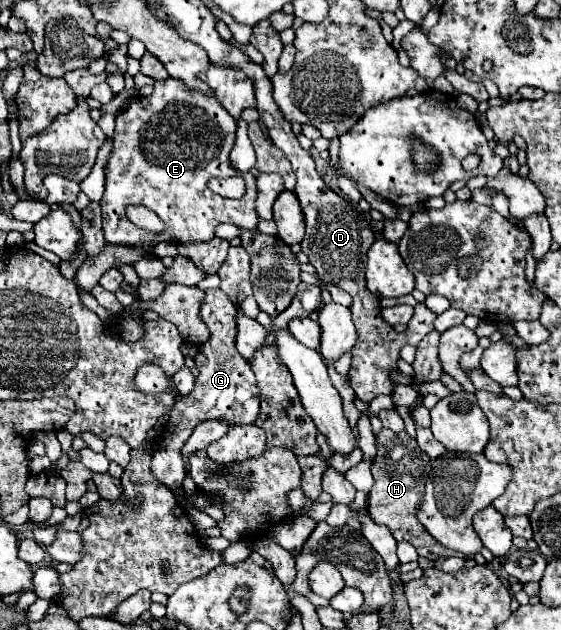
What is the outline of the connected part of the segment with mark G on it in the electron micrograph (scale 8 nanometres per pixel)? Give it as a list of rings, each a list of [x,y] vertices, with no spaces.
[[[208,289],[204,305],[200,307],[200,317],[210,329],[210,341],[198,349],[198,355],[194,359],[200,371],[200,375],[196,377],[196,387],[192,393],[176,401],[168,425],[162,429],[160,437],[156,439],[156,451],[152,453],[152,465],[150,465],[154,477],[172,491],[182,487],[182,479],[186,475],[186,463],[182,461],[180,449],[198,423],[208,419],[218,419],[232,425],[254,423],[260,407],[258,387],[250,363],[238,353],[234,345],[234,337],[238,331],[236,305],[226,297],[226,293],[222,293],[222,289]]]

